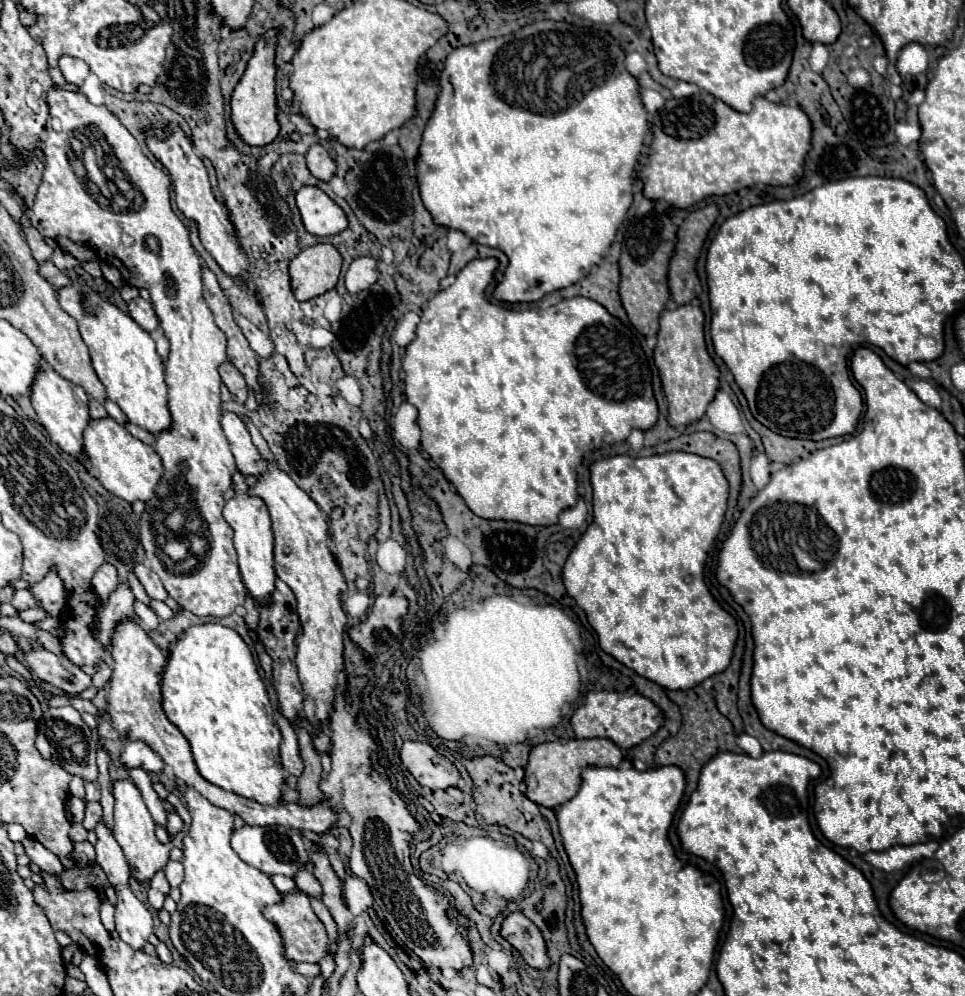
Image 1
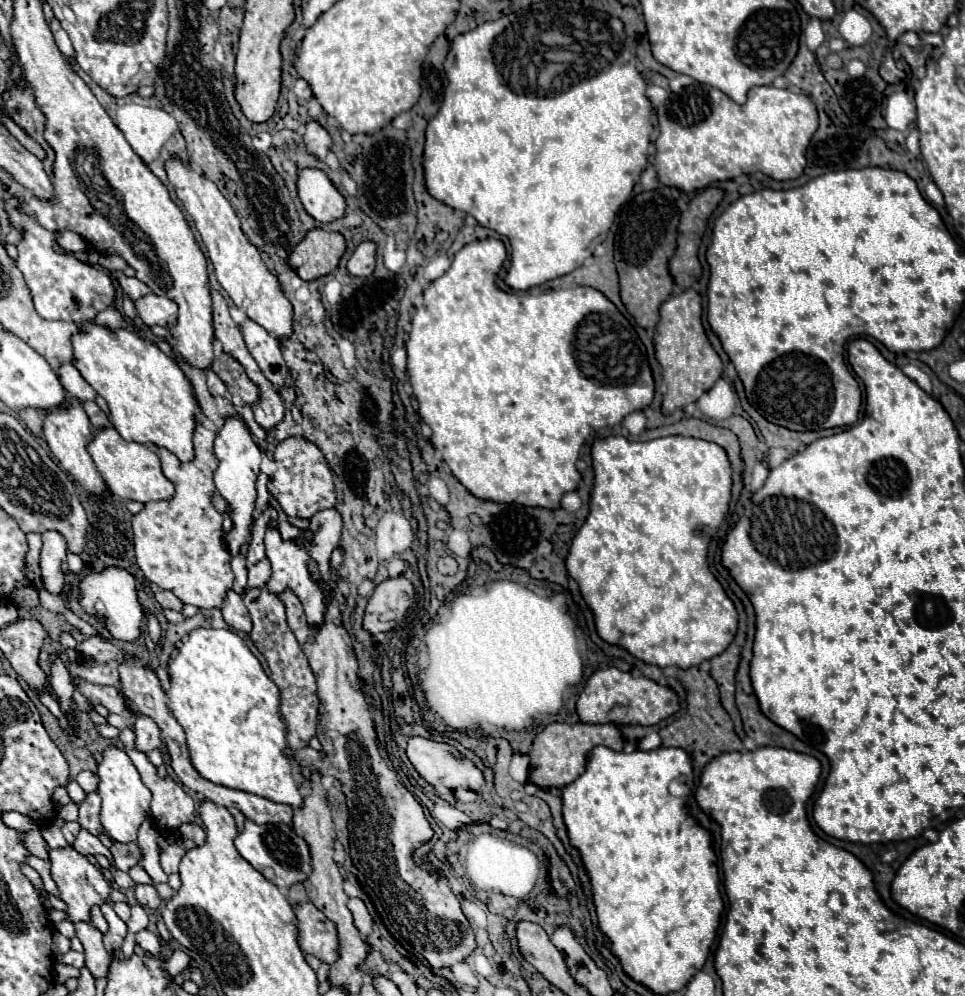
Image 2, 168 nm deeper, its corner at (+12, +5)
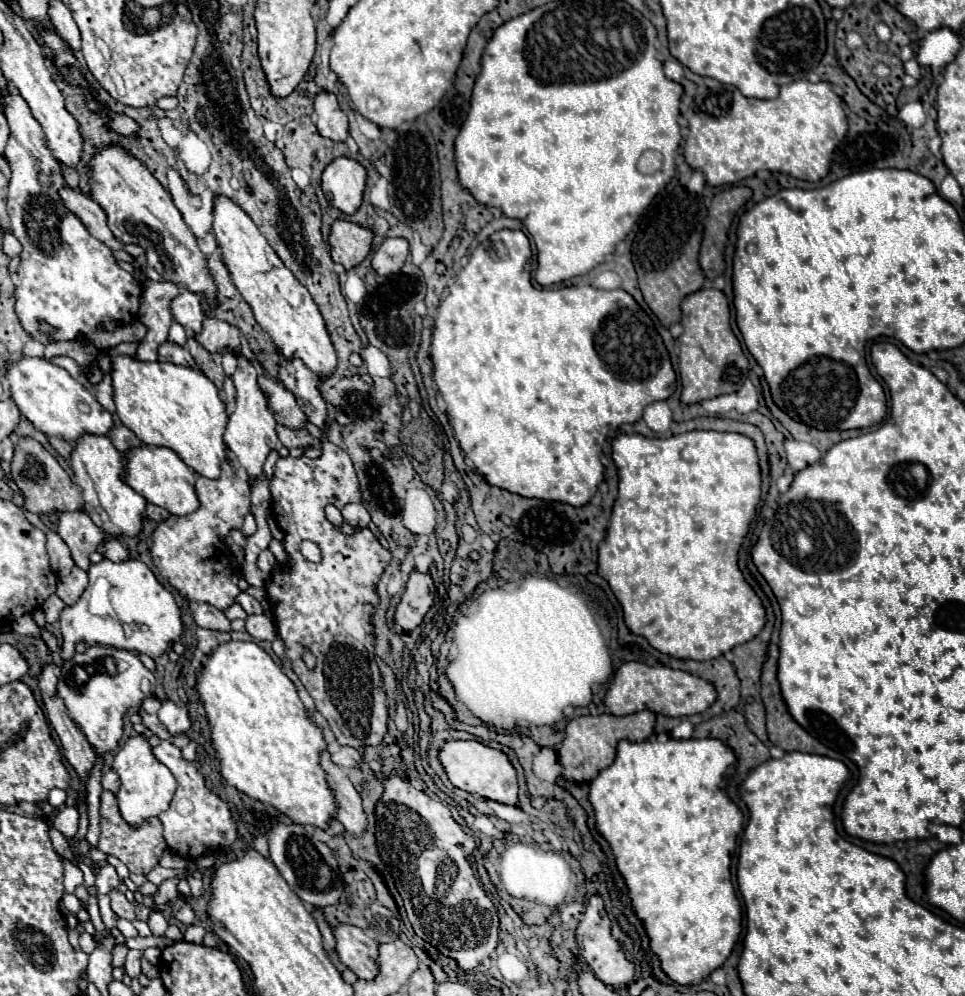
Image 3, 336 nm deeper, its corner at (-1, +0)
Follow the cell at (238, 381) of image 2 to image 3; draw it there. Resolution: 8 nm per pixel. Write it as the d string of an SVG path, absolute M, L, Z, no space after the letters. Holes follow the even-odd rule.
M261 376L261 388L265 388L265 392L269 392L269 408L273 408L273 414L277 416L277 422L297 430L297 428L305 428L307 424L307 416L301 410L301 406L297 404L295 396L279 382L275 382L269 376Z

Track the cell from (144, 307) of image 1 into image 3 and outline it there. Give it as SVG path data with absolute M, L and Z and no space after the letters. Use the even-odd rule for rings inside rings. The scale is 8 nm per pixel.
M183 292L171 302L171 314L175 322L179 322L185 330L199 334L203 330L203 308L201 308L201 294L197 292Z

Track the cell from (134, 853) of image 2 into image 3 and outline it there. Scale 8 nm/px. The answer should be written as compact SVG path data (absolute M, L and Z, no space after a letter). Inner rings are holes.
M103 790L101 792L101 838L99 838L99 850L103 850L105 854L115 856L119 862L123 862L129 872L135 874L149 874L157 864L159 864L159 856L167 850L165 838L163 838L163 828L159 818L149 818L143 826L131 826L121 818L119 806L117 806L117 798L113 792Z

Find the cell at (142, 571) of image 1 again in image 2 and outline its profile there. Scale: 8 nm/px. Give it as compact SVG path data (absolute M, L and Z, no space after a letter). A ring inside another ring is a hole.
M150 583L150 591L154 593L156 601L164 607L164 609L174 609L174 611L180 611L182 609L182 603L166 589L160 589L156 583Z

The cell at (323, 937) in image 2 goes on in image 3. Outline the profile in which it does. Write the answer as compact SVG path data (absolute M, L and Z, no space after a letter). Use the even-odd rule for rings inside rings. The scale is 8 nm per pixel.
M339 924L335 928L335 940L343 964L351 968L361 980L373 980L379 974L379 944L369 938L361 928Z

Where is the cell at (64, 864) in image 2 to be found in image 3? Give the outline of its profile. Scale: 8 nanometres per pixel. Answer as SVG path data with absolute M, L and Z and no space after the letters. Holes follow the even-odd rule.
M111 892L111 908L117 916L125 918L125 920L135 920L135 906L125 898L125 894L119 894L119 892Z

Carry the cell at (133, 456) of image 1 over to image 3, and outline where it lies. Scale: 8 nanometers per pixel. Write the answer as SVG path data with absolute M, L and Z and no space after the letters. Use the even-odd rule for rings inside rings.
M141 446L129 450L125 458L127 466L123 472L123 480L147 502L161 506L175 516L187 516L199 508L199 498L195 494L195 470L189 468L171 448Z

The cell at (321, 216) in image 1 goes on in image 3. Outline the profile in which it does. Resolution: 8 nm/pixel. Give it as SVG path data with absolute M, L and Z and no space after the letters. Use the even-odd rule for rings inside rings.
M339 156L323 172L321 186L331 206L339 208L345 214L355 214L361 206L365 192L367 170L353 158Z

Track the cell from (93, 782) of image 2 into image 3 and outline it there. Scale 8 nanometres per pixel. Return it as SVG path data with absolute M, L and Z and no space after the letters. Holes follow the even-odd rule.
M109 770L109 772L105 772L105 774L103 774L103 780L101 780L101 786L103 786L105 790L117 792L117 790L119 790L119 786L121 786L121 780L119 780L117 772L115 772L115 770Z

